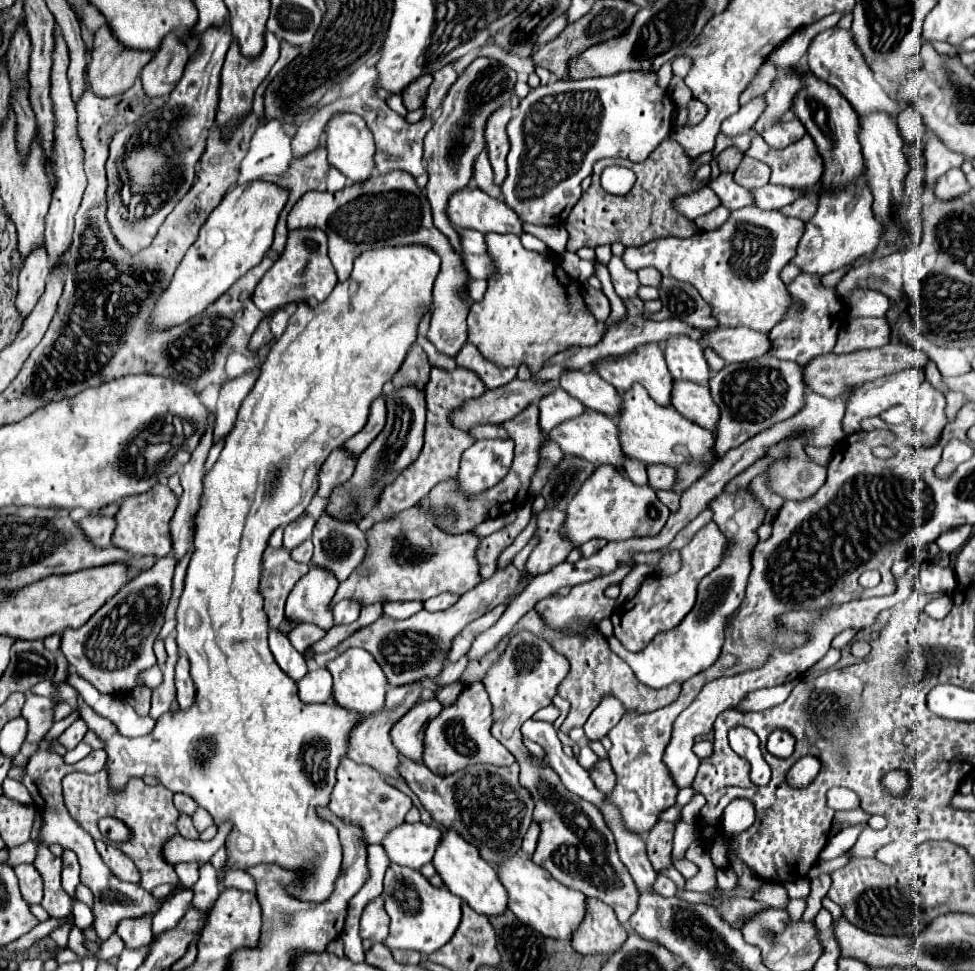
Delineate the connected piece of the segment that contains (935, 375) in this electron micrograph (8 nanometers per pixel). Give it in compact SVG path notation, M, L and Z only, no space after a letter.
M930 361L930 367L924 371L924 375L926 375L926 379L930 381L930 384L938 388L941 392L946 392L946 386L944 385L943 381L940 381L940 371L938 370L938 367Z

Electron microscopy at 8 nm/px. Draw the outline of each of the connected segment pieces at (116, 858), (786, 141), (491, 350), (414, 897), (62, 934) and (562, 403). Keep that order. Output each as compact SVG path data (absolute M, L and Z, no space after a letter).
M98 841L98 853L102 855L104 863L112 869L112 873L114 873L118 879L122 879L122 881L132 881L132 883L138 883L138 881L140 881L140 875L138 875L138 871L136 871L136 865L134 865L132 859L128 859L116 845Z
M792 119L792 121L786 121L786 123L774 123L772 127L764 129L764 141L774 147L774 149L784 149L788 147L790 143L802 139L806 135L806 129L804 125L798 121L798 119Z
M486 235L488 253L496 259L496 275L488 279L488 293L480 303L470 305L468 313L468 341L474 343L474 347L490 361L502 365L502 367L518 367L520 363L526 363L532 373L536 373L546 359L556 355L558 351L564 351L570 345L590 347L596 345L604 335L604 323L598 323L584 307L582 301L581 286L576 280L572 280L564 271L560 271L558 259L544 257L534 251L528 251L522 247L518 235Z
M396 863L388 865L382 899L384 911L390 917L390 933L388 939L384 939L384 945L388 949L414 949L422 955L430 955L448 943L460 923L460 897L452 895L446 887L438 889L430 885L428 879L420 875L420 871L400 867Z
M70 919L68 923L64 923L64 925L56 927L49 936L52 937L60 947L66 947L66 943L68 943L68 935L70 935L70 931L72 931L72 927L74 927L73 924L73 920Z
M554 389L552 393L544 395L544 399L538 401L538 409L540 409L538 423L544 435L548 435L548 431L560 425L562 421L572 419L584 411L582 403L578 403L574 397L570 397L562 389Z

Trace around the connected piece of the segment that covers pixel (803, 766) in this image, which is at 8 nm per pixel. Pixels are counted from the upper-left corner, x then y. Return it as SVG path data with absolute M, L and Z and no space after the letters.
M800 757L798 763L794 763L786 775L786 781L794 789L808 787L820 771L820 761L816 757Z

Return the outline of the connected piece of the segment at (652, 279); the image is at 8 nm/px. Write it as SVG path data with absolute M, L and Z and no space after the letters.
M640 269L638 271L638 277L640 277L640 283L642 285L652 285L652 287L660 287L662 283L662 277L656 269Z

